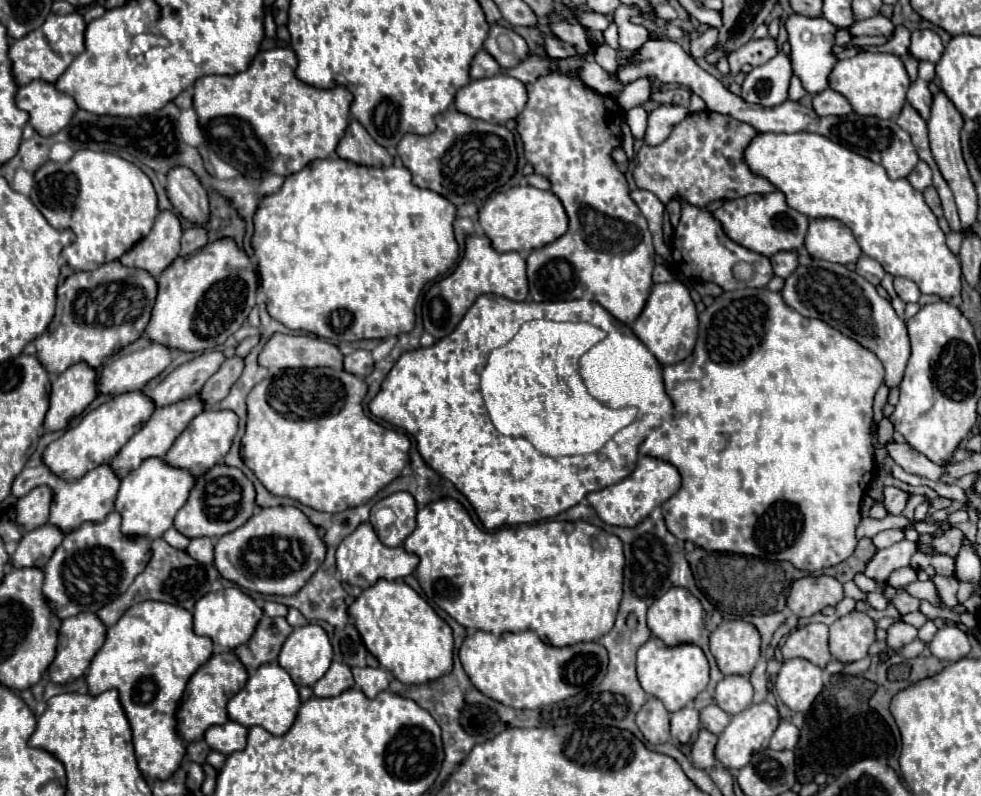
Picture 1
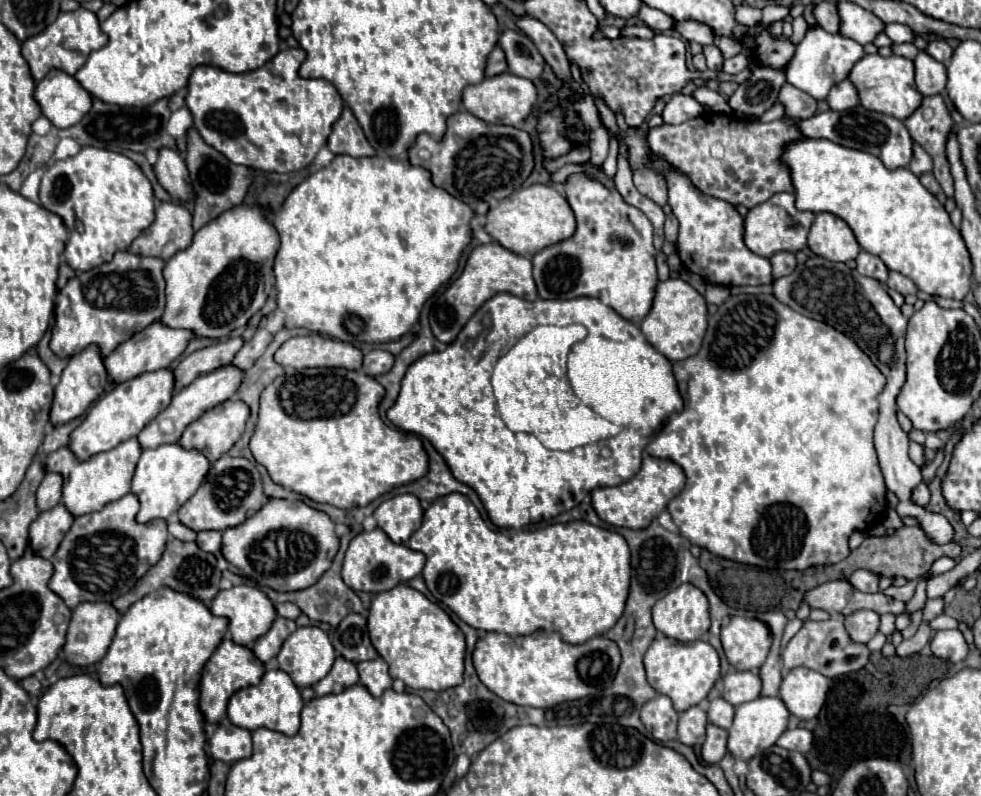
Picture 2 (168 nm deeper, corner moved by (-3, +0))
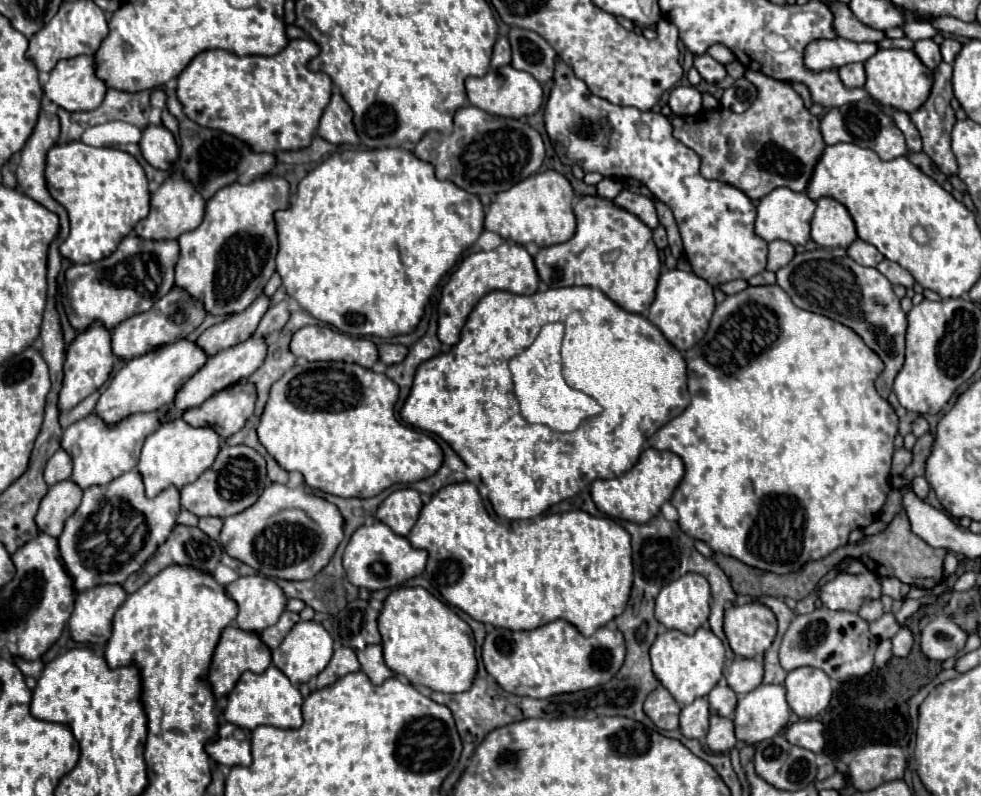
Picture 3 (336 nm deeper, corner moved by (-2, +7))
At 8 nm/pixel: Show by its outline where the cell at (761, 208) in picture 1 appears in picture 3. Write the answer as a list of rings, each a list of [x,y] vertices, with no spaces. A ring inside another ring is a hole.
[[[778,187],[758,203],[758,217],[756,217],[756,233],[764,241],[784,239],[792,245],[806,245],[810,239],[810,219],[814,215],[816,203],[806,193],[790,191],[788,187]]]

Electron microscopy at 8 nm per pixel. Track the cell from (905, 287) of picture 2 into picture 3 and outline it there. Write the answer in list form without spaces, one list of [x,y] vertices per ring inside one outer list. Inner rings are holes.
[[[884,259],[882,263],[878,263],[876,269],[878,269],[890,283],[894,283],[894,285],[904,285],[904,287],[912,287],[912,285],[914,285],[914,277],[912,277],[906,269],[902,269],[898,263],[892,263],[892,261]]]

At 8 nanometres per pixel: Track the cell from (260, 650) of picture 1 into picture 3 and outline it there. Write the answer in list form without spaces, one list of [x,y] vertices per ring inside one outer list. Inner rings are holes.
[[[284,611],[276,625],[272,625],[272,627],[268,627],[268,629],[264,629],[264,631],[260,633],[260,639],[262,639],[270,649],[276,649],[276,647],[282,643],[282,639],[286,637],[286,633],[290,631],[290,627],[294,627],[294,623],[298,623],[298,621],[300,621],[298,613]]]

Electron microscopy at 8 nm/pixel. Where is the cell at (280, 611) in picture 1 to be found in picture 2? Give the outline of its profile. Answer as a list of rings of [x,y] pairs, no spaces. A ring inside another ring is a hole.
[[[286,602],[276,605],[276,613],[280,617],[296,620],[302,612],[295,604]]]

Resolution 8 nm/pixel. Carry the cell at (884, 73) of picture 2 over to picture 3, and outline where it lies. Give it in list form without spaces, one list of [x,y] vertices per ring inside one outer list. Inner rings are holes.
[[[880,49],[866,63],[866,85],[864,89],[884,107],[894,107],[906,113],[918,111],[922,103],[926,103],[930,95],[930,87],[934,81],[934,73],[914,55],[914,51],[904,49]]]

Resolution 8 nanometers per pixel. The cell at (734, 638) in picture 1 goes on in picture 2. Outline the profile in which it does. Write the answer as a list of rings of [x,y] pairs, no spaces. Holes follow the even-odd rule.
[[[733,616],[721,628],[721,644],[735,670],[757,670],[769,654],[771,632],[761,620]]]

